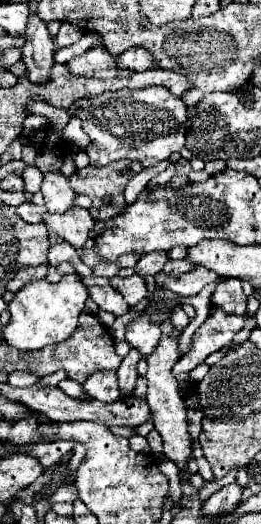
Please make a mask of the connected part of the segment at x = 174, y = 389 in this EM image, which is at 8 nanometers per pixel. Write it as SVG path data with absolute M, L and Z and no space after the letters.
M174 331L172 335L162 335L158 349L150 357L146 357L146 363L148 363L146 403L150 405L150 409L154 413L154 427L158 429L158 433L164 439L164 457L172 459L180 469L184 469L190 463L192 447L190 447L190 433L188 433L188 425L186 425L184 399L182 399L180 389L178 389L178 381L172 375L172 365L180 359L178 337L180 337L178 331Z

